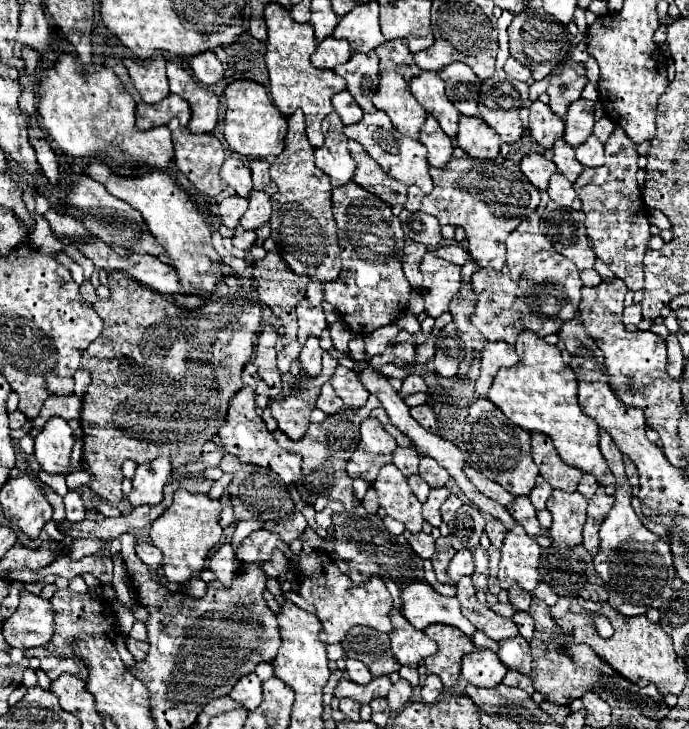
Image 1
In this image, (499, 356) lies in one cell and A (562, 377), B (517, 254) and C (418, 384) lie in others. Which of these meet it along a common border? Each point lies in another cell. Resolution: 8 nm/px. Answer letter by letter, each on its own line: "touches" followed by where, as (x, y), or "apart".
A: touches (504, 367)
B: touches (501, 340)
C: apart

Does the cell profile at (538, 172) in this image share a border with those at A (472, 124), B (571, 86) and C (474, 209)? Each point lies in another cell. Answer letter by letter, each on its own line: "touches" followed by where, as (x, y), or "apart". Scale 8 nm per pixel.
A: apart
B: apart
C: touches (528, 179)

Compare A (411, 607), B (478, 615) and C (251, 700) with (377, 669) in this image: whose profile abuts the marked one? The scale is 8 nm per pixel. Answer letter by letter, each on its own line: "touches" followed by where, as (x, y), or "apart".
A: apart
B: apart
C: apart

